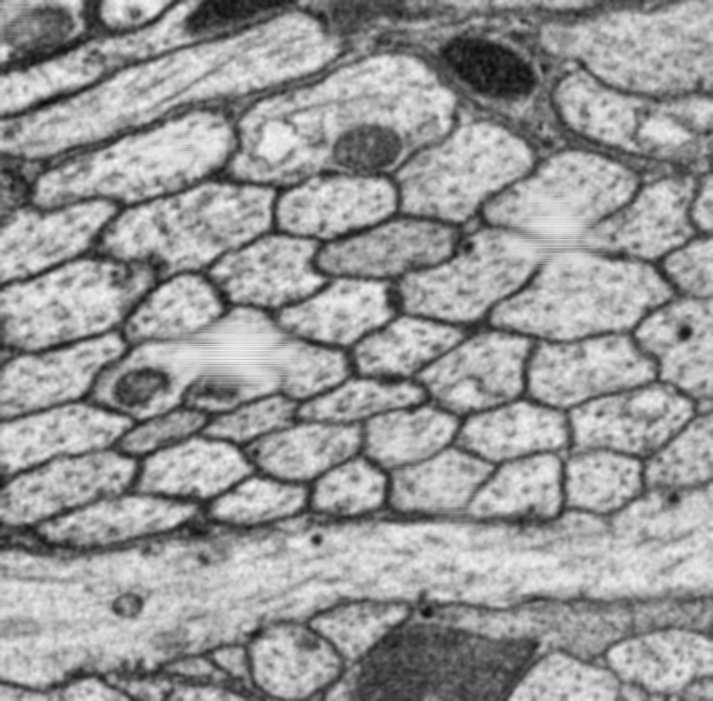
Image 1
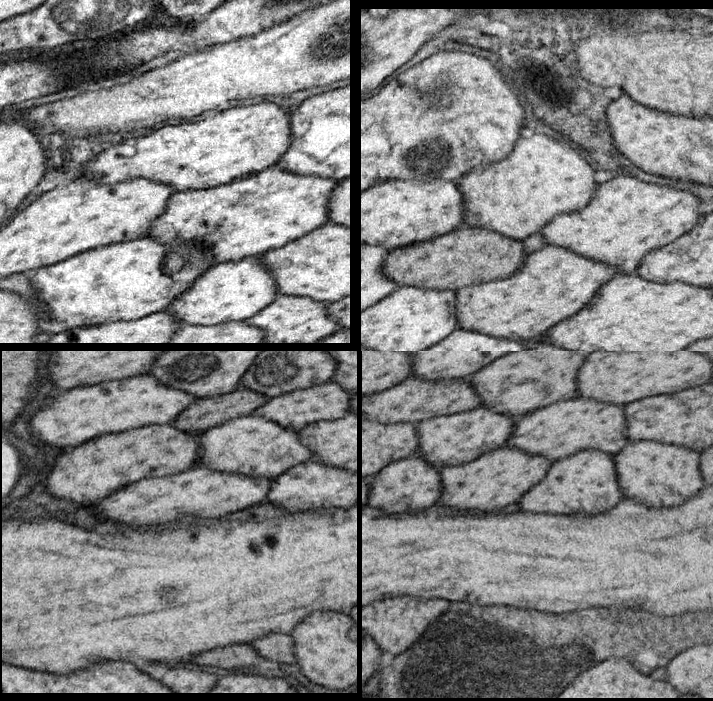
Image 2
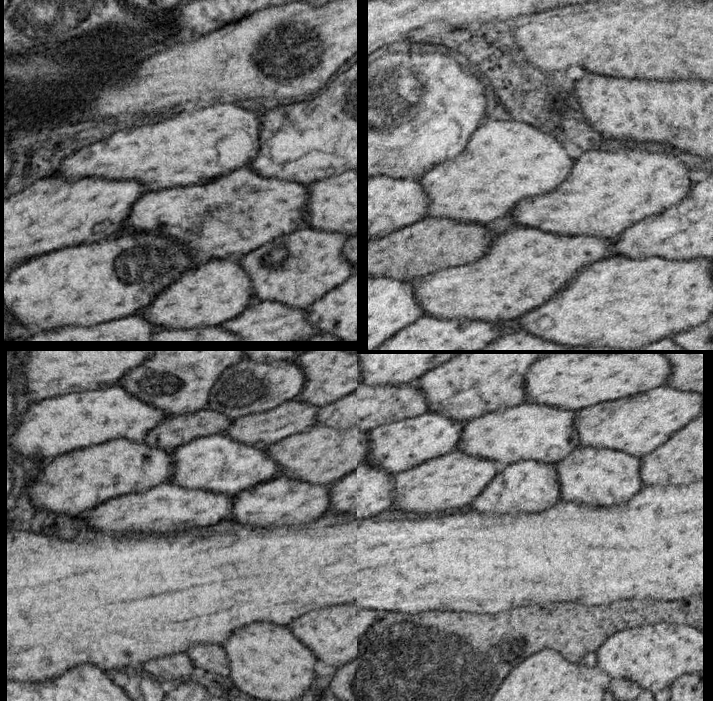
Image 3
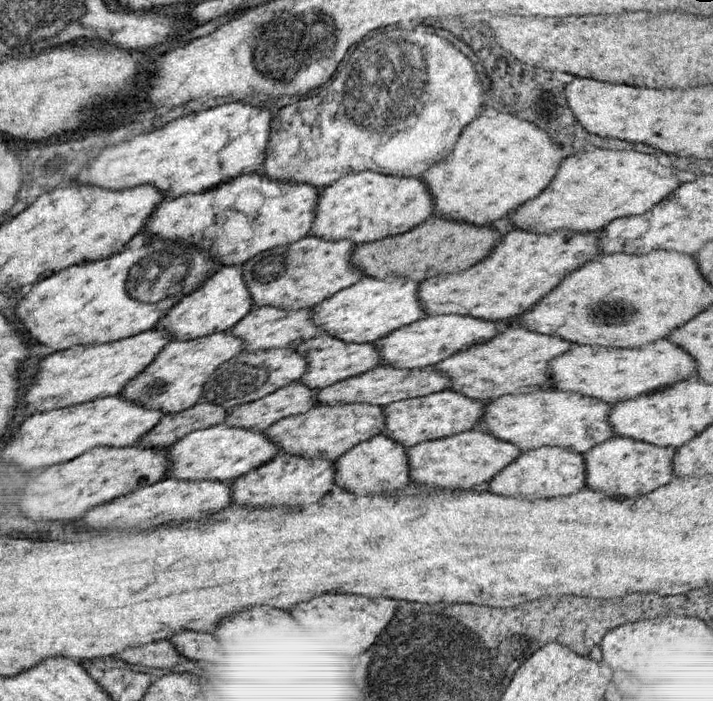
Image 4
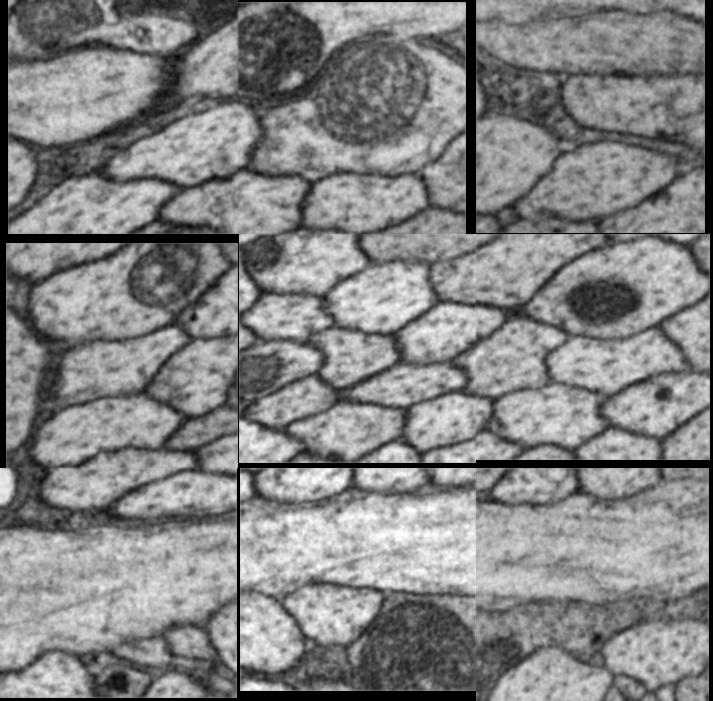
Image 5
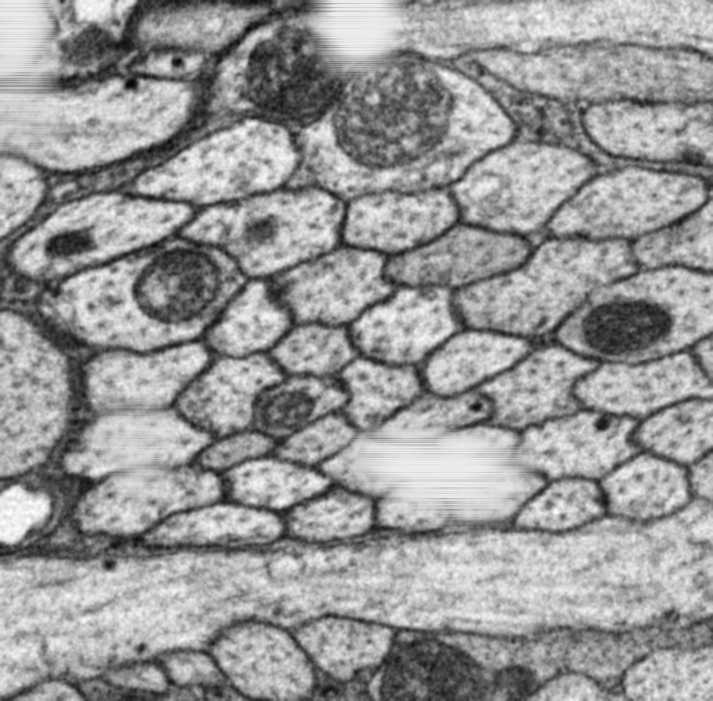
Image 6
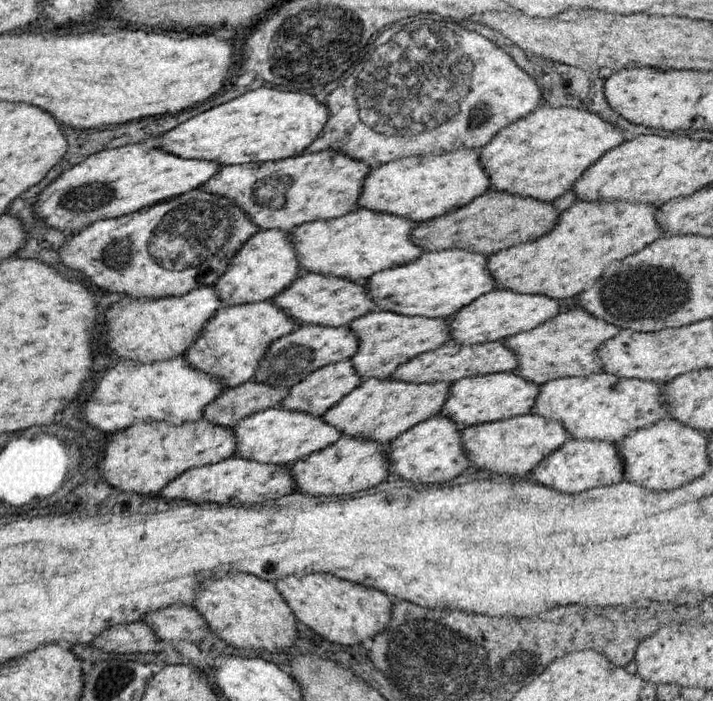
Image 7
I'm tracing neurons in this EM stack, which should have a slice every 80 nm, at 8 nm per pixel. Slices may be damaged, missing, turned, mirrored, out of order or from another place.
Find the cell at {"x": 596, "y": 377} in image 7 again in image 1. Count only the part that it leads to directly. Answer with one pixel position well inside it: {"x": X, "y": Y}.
{"x": 505, "y": 433}

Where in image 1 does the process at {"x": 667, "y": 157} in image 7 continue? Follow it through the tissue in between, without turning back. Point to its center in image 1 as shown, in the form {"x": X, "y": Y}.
{"x": 567, "y": 193}

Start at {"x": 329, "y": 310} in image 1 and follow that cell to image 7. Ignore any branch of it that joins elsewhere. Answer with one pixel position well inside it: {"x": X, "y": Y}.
{"x": 440, "y": 282}

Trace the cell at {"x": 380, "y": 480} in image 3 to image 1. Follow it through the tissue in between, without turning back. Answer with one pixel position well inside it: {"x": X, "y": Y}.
{"x": 353, "y": 488}

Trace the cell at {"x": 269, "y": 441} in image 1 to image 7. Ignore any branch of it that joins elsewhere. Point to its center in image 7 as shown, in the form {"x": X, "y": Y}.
{"x": 381, "y": 408}

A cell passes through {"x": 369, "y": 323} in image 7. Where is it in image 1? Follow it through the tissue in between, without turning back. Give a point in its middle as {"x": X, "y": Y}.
{"x": 306, "y": 369}

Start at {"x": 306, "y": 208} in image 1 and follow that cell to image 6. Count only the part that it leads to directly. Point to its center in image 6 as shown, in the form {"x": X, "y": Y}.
{"x": 393, "y": 223}

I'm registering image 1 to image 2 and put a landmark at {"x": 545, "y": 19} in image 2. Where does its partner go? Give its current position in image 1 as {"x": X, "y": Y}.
{"x": 490, "y": 6}

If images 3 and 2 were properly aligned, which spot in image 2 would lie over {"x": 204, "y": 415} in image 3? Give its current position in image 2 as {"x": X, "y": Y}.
{"x": 245, "y": 394}

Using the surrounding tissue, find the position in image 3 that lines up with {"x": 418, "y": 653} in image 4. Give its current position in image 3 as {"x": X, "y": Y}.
{"x": 391, "y": 661}

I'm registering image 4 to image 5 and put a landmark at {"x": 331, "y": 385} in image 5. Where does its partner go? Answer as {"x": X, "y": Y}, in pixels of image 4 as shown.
{"x": 324, "y": 385}

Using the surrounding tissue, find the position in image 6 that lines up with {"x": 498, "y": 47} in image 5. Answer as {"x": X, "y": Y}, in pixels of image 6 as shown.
{"x": 516, "y": 74}

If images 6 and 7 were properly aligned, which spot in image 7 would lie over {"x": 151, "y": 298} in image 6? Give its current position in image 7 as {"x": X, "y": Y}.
{"x": 158, "y": 251}

